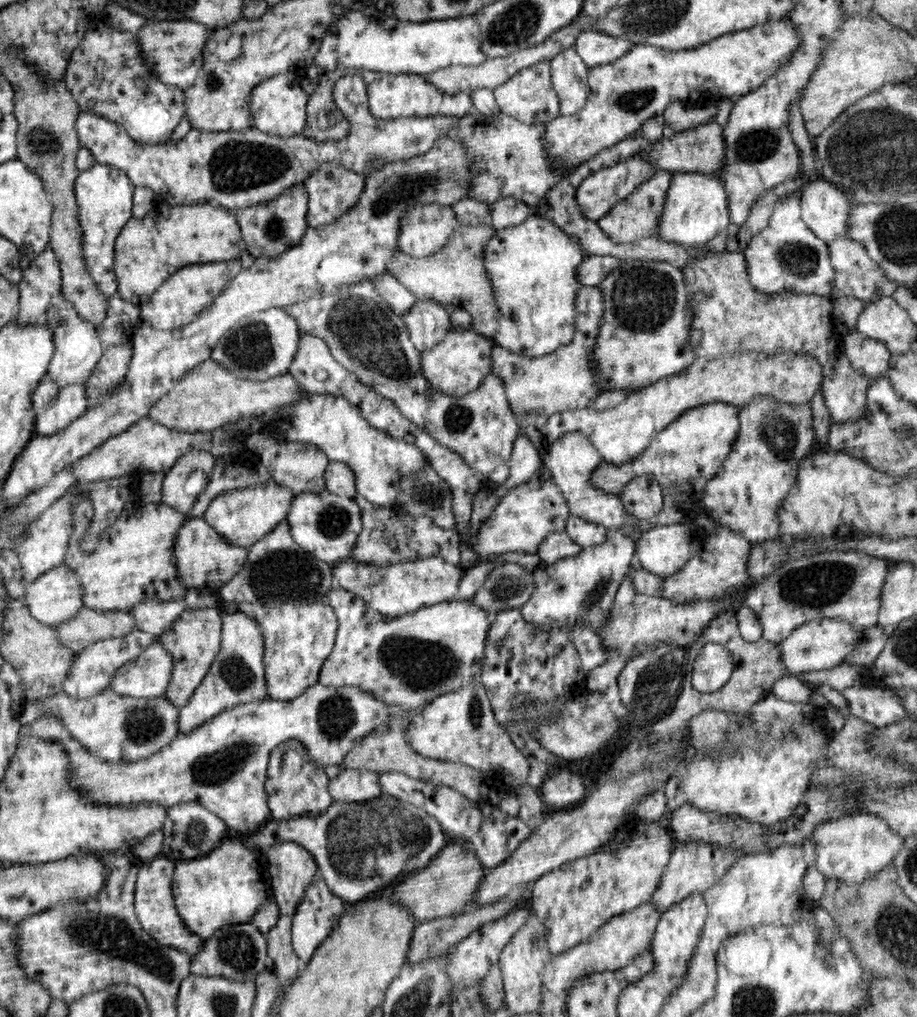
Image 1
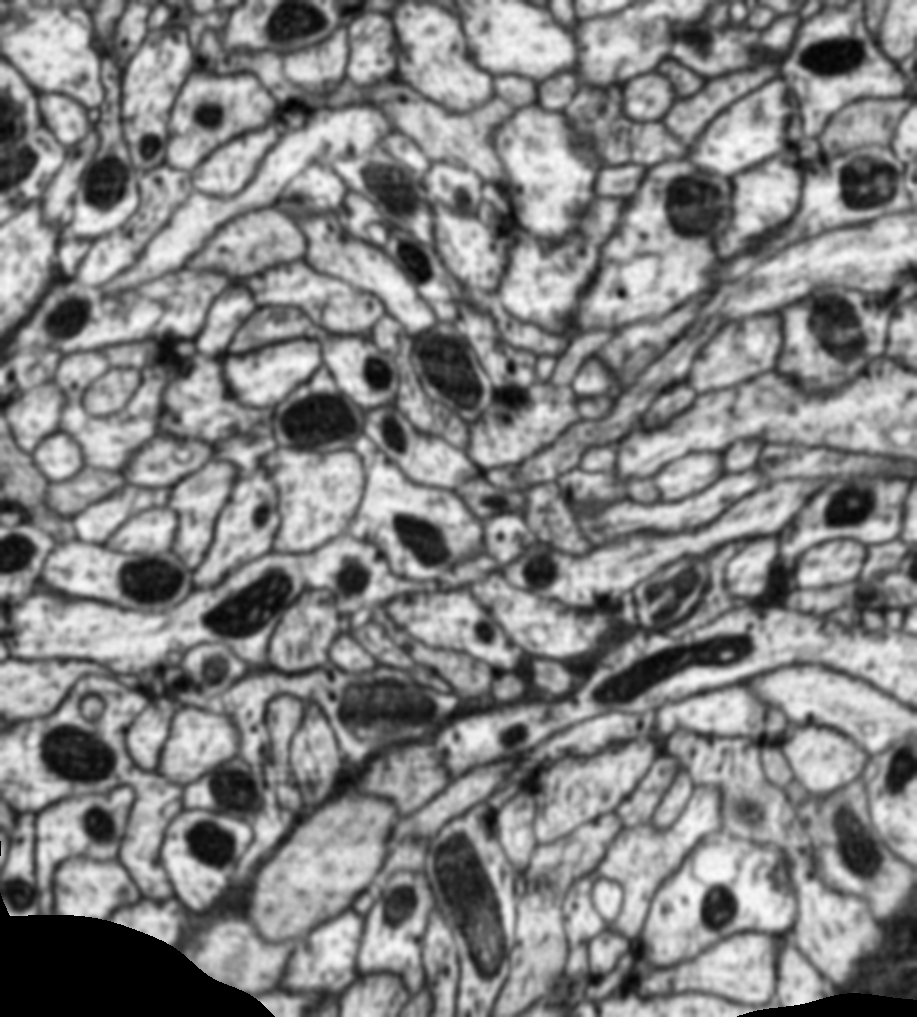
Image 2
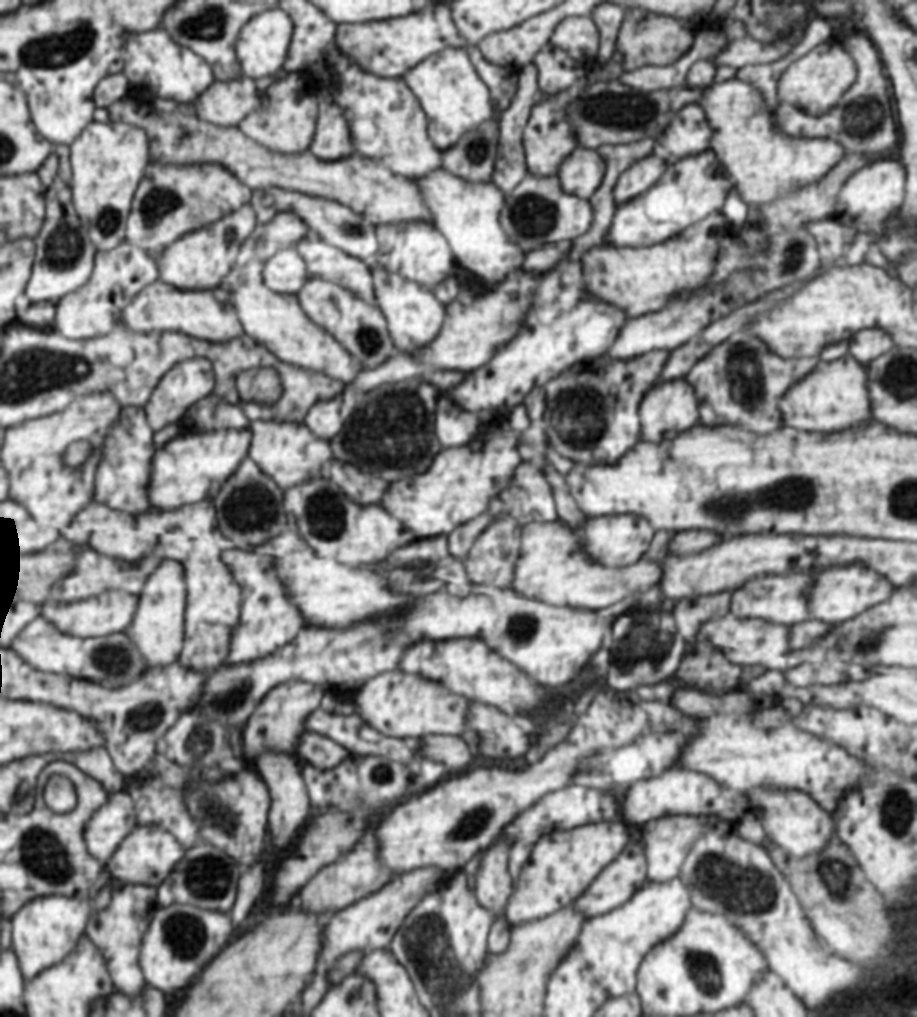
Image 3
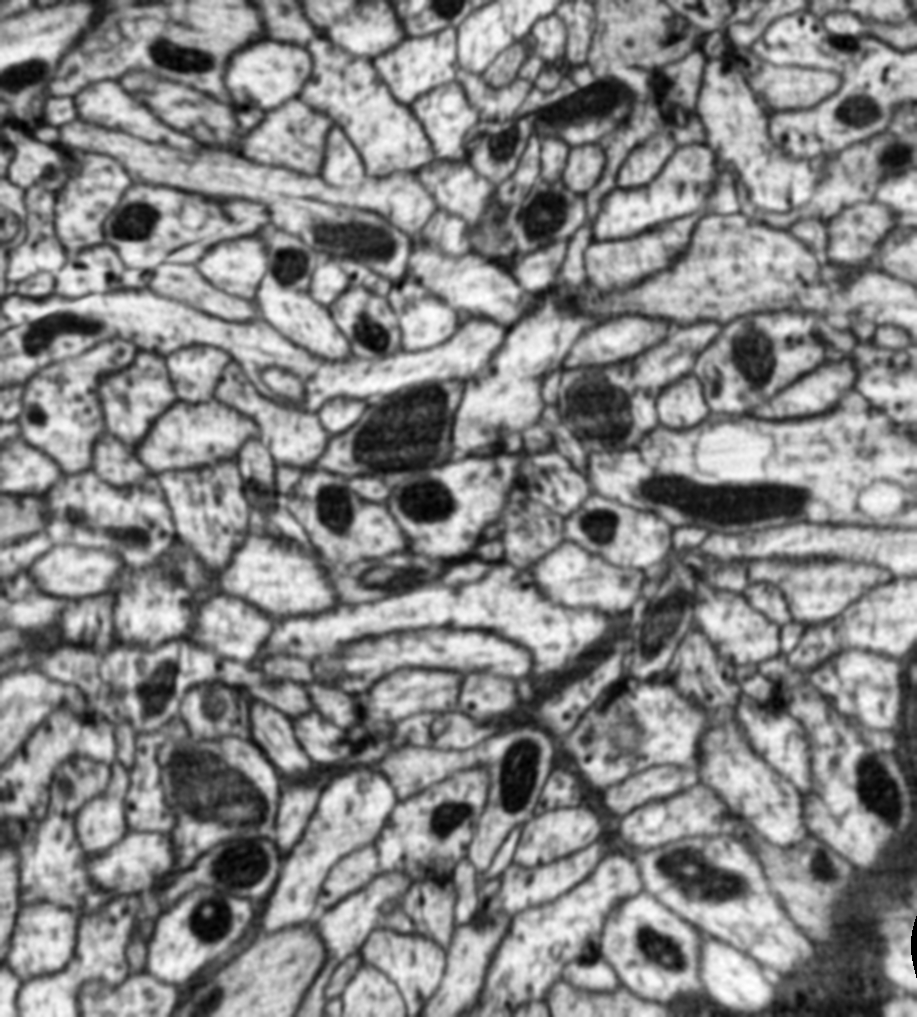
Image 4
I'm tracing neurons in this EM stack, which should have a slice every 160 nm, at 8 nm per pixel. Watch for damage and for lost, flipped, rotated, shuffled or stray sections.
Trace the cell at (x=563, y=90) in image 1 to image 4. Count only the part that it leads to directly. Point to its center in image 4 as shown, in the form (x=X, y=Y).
(x=548, y=37)

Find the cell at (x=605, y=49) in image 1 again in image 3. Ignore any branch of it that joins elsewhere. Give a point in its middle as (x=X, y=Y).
(x=607, y=16)

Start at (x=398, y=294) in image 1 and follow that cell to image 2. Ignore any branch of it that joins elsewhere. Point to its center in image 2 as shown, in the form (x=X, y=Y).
(x=398, y=146)

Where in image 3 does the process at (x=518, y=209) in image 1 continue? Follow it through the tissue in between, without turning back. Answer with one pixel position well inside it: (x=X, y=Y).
(x=509, y=169)

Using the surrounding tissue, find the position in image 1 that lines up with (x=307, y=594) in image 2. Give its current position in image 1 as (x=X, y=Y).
(x=294, y=741)

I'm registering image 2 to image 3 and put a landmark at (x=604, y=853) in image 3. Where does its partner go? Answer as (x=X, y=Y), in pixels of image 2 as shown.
(x=621, y=777)

